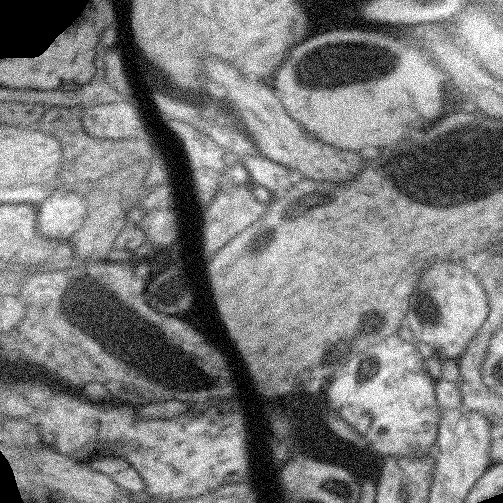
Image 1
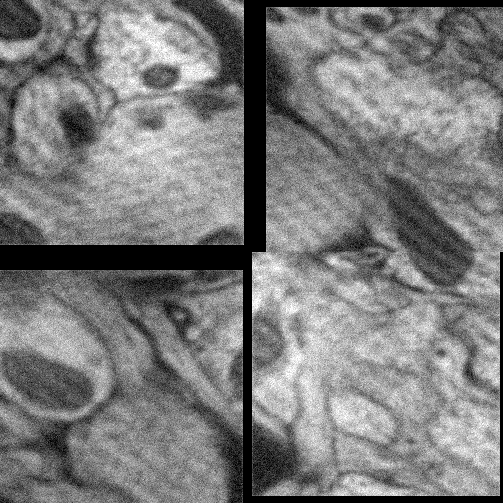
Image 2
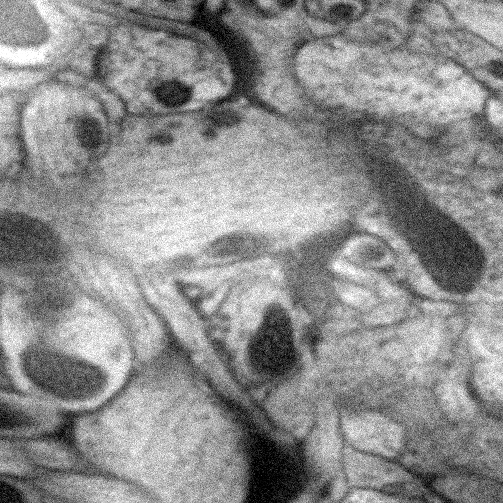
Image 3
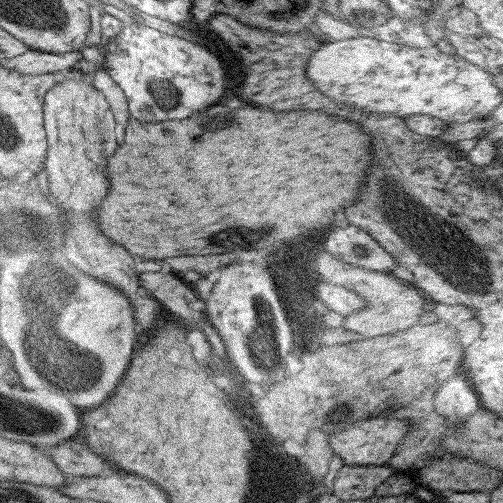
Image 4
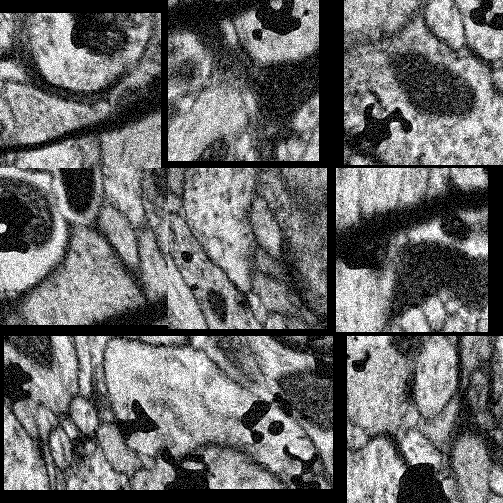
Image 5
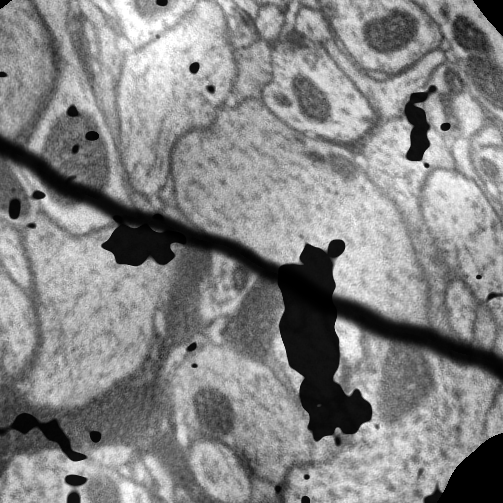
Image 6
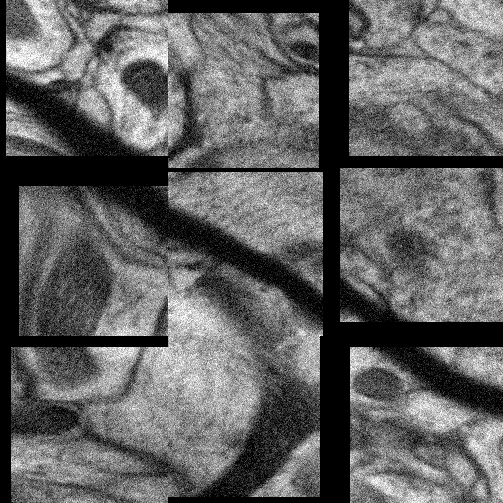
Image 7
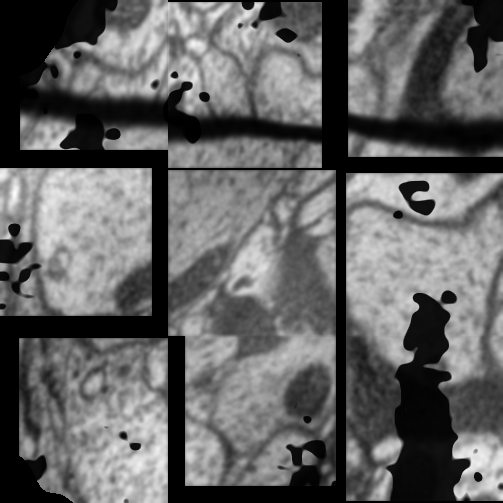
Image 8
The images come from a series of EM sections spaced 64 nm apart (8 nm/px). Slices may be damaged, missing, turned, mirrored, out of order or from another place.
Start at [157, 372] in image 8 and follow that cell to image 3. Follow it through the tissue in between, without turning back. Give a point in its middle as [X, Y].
[369, 252]

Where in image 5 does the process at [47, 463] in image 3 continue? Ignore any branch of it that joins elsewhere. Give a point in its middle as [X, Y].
[116, 229]

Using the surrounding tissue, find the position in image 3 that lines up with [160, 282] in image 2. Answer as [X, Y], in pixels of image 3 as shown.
[171, 261]

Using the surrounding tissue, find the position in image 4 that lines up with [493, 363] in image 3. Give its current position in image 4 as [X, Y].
[502, 362]

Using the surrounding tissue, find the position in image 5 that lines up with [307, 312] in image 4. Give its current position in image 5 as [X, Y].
[454, 281]

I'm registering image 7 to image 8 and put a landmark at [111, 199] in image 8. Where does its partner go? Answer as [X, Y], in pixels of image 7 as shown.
[287, 190]

